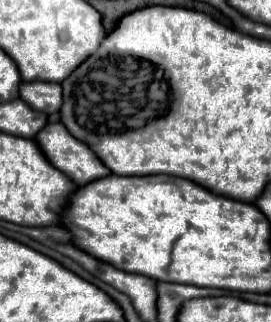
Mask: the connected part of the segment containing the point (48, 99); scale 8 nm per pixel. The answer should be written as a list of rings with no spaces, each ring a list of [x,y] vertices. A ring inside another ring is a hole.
[[[20,83],[20,99],[32,109],[46,115],[58,113],[62,105],[62,89],[58,83]]]

